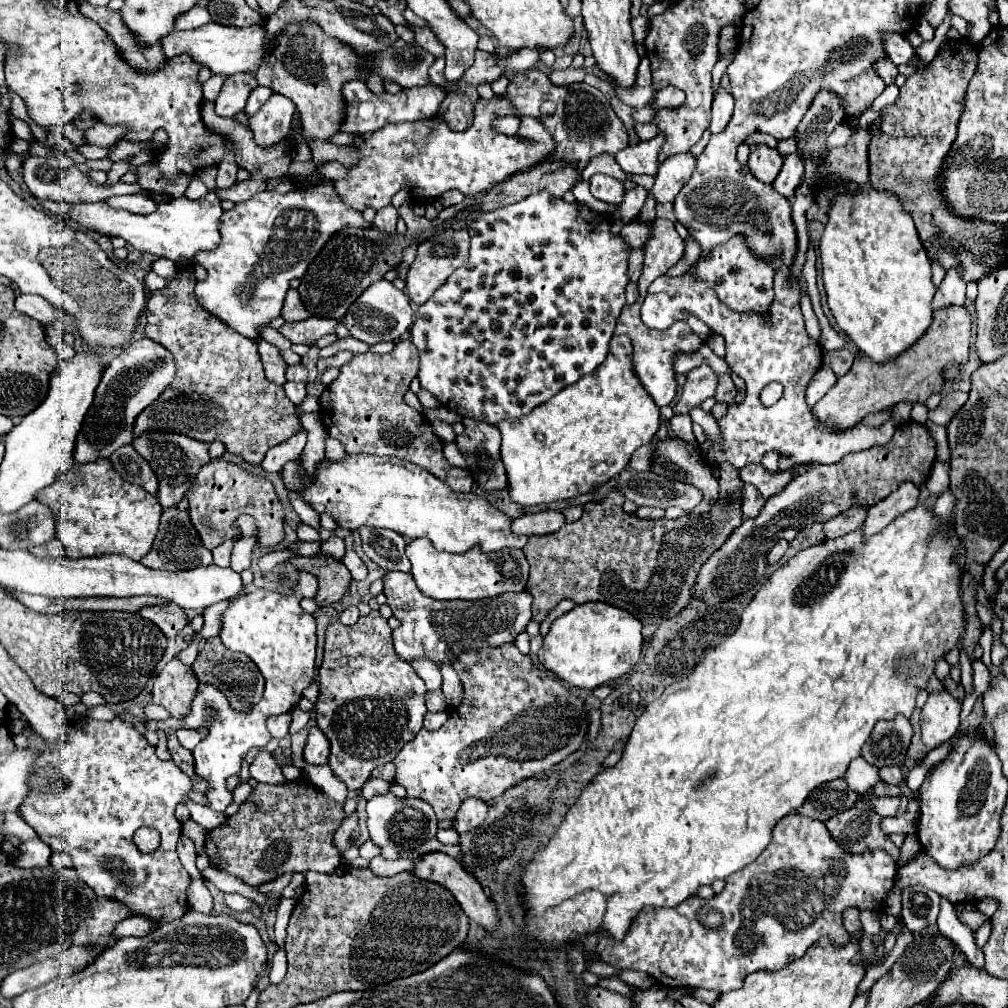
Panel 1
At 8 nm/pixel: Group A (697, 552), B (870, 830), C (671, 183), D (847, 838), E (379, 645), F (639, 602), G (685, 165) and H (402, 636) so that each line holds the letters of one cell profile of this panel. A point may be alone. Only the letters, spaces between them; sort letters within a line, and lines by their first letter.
A F
B D
C G
E
H

